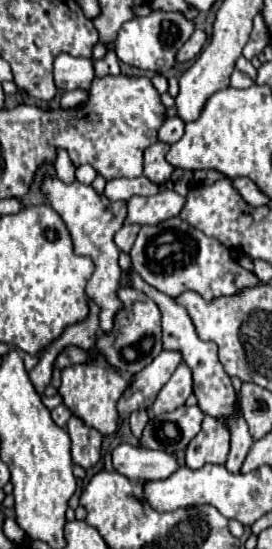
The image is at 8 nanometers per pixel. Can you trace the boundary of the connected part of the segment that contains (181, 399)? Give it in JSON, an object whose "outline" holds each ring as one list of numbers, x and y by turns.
{"outline":[[181,363,171,375,171,379,159,391,155,403,149,407,149,417,153,419,165,411,173,411,185,405,191,393,193,393,193,373,189,371,189,367,185,367,185,363]]}

